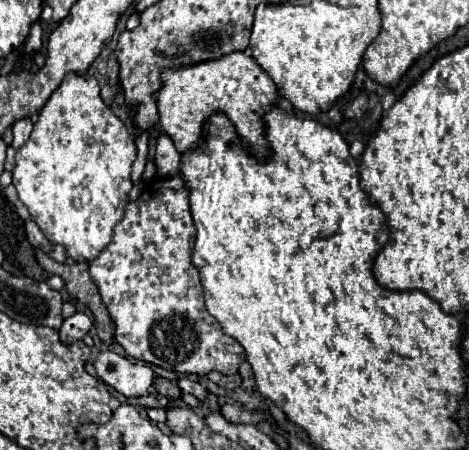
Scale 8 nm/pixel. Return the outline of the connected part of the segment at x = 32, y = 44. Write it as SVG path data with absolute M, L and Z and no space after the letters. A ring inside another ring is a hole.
M35 21L31 25L31 33L25 43L25 53L35 53L39 49L41 49L41 25L39 25L39 21Z

